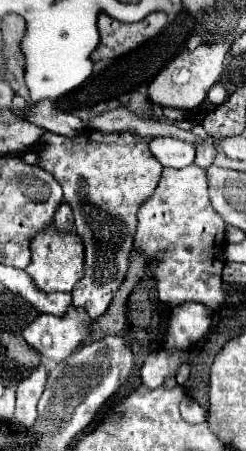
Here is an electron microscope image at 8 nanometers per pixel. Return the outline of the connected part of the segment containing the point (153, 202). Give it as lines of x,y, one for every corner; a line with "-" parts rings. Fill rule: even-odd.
196,164
180,170
164,168
154,194
138,210
138,228
134,234
134,252
140,252
146,262
158,262
152,274
160,300
170,306
198,302
212,312
222,308
226,302
222,292
224,246
226,224
210,204
206,170

